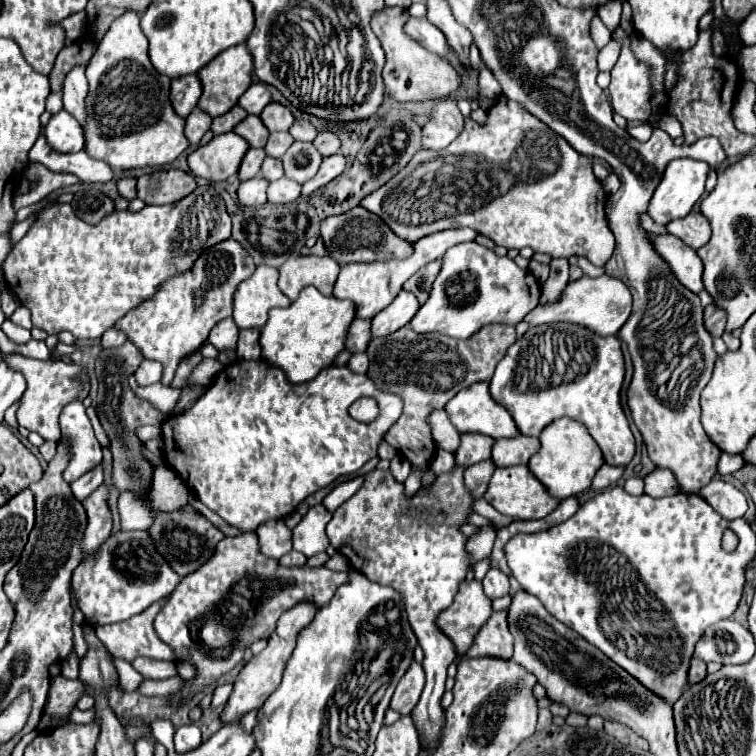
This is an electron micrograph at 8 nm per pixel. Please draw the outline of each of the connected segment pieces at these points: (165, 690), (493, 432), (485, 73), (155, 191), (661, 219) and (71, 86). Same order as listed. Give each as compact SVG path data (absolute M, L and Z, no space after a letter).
M173 676L167 680L143 680L139 684L137 692L143 696L167 696L167 694L175 692L181 684L183 684L183 680L179 676Z
M475 382L457 392L445 406L459 434L485 434L491 438L513 438L519 434L511 414L489 396L487 382Z
M483 68L483 70L479 72L479 94L481 94L483 98L497 98L497 96L501 94L499 82L495 80L495 76L493 76L487 68Z
M169 168L143 174L137 180L137 198L145 204L173 204L195 190L197 182L191 172Z
M677 158L671 160L663 172L663 180L659 182L659 186L655 188L655 194L649 202L649 216L657 222L657 224L669 224L675 218L683 218L691 212L691 208L695 206L695 202L703 196L705 192L705 180L707 180L707 170L709 164L707 162L699 162L693 158Z
M85 66L71 68L63 82L63 104L65 110L79 120L79 124L85 124L85 96L87 96Z

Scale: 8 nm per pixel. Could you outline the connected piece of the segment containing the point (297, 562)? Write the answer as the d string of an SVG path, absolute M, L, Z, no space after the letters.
M291 552L291 554L287 554L287 556L283 556L281 560L279 560L279 566L303 566L307 562L307 558L303 556L303 554L299 554L299 552Z

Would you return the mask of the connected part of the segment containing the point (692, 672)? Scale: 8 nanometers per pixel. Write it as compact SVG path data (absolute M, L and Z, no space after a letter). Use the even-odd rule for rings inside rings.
M693 658L691 660L691 666L689 666L689 678L687 678L687 684L697 684L705 678L705 662L699 660L699 658Z

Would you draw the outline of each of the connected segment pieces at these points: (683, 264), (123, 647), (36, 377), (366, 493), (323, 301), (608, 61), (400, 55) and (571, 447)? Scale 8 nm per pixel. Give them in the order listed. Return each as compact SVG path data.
M647 234L655 252L659 252L659 256L663 256L663 260L667 260L671 272L675 272L675 278L689 288L691 292L699 292L703 290L703 282L701 282L701 274L703 274L703 264L697 256L697 252L693 248L689 248L687 244L683 244L681 240L677 240L671 234Z
M155 602L147 612L139 616L131 616L131 620L123 620L119 624L105 624L96 628L97 637L107 644L107 650L113 658L121 658L131 662L137 656L147 656L155 660L173 660L173 650L163 644L155 630L153 618L159 612L161 604Z
M5 354L5 362L7 366L15 368L17 372L21 372L27 380L27 390L23 392L21 400L19 400L19 408L17 408L17 422L19 426L25 426L31 432L37 432L41 438L45 440L53 440L59 442L61 432L59 432L59 414L63 410L63 406L67 406L71 400L85 400L89 396L89 380L81 380L81 374L89 374L85 366L77 364L77 362L63 362L63 360L33 360L21 354Z
M455 466L451 474L437 476L437 482L429 492L419 490L411 498L405 498L403 484L395 482L389 470L373 470L365 474L359 492L343 502L327 524L331 546L347 556L355 570L363 572L369 580L397 588L403 596L411 628L425 652L423 668L427 684L421 700L411 712L425 752L433 752L443 736L445 710L441 706L441 696L445 692L447 666L457 658L457 652L453 642L435 626L435 618L453 602L459 582L469 568L465 554L467 538L457 526L465 522L471 500L473 498L463 486L463 468L459 466Z
M305 286L299 298L287 308L273 308L267 324L261 328L261 360L285 372L291 384L309 382L323 368L333 364L333 358L343 350L345 332L355 318L355 304L351 300L337 300L323 296L313 286Z
M611 40L605 48L599 50L599 56L597 56L599 70L611 70L615 66L619 54L621 54L621 44L617 40Z
M385 8L383 12L375 14L371 20L371 28L381 40L381 46L387 54L387 64L383 68L383 80L389 94L397 102L425 102L447 96L455 92L461 84L461 74L437 54L425 50L417 40L411 40L407 32L403 32L403 24L407 24L409 12L405 8Z
M571 418L555 420L541 432L539 440L541 440L541 448L537 454L531 456L527 466L535 474L535 478L541 480L541 484L547 488L547 492L553 498L565 500L591 486L595 472L603 464L603 454L583 424Z

